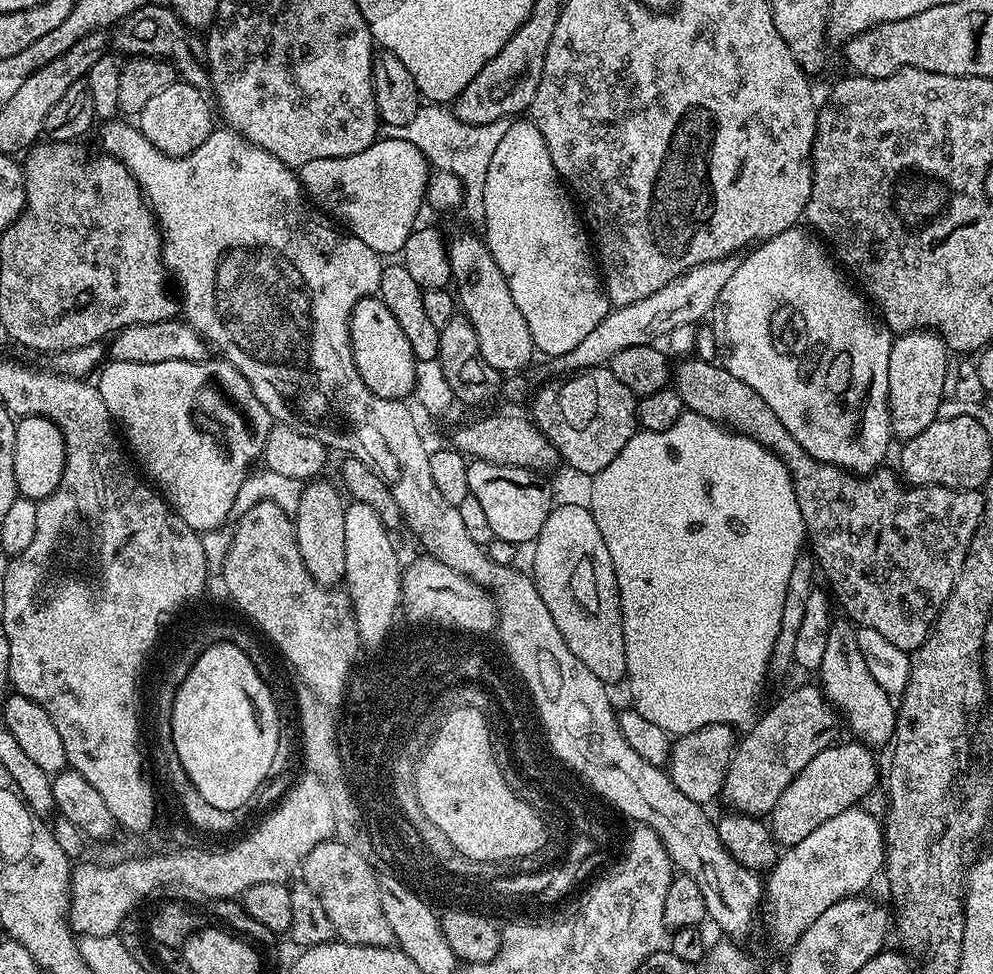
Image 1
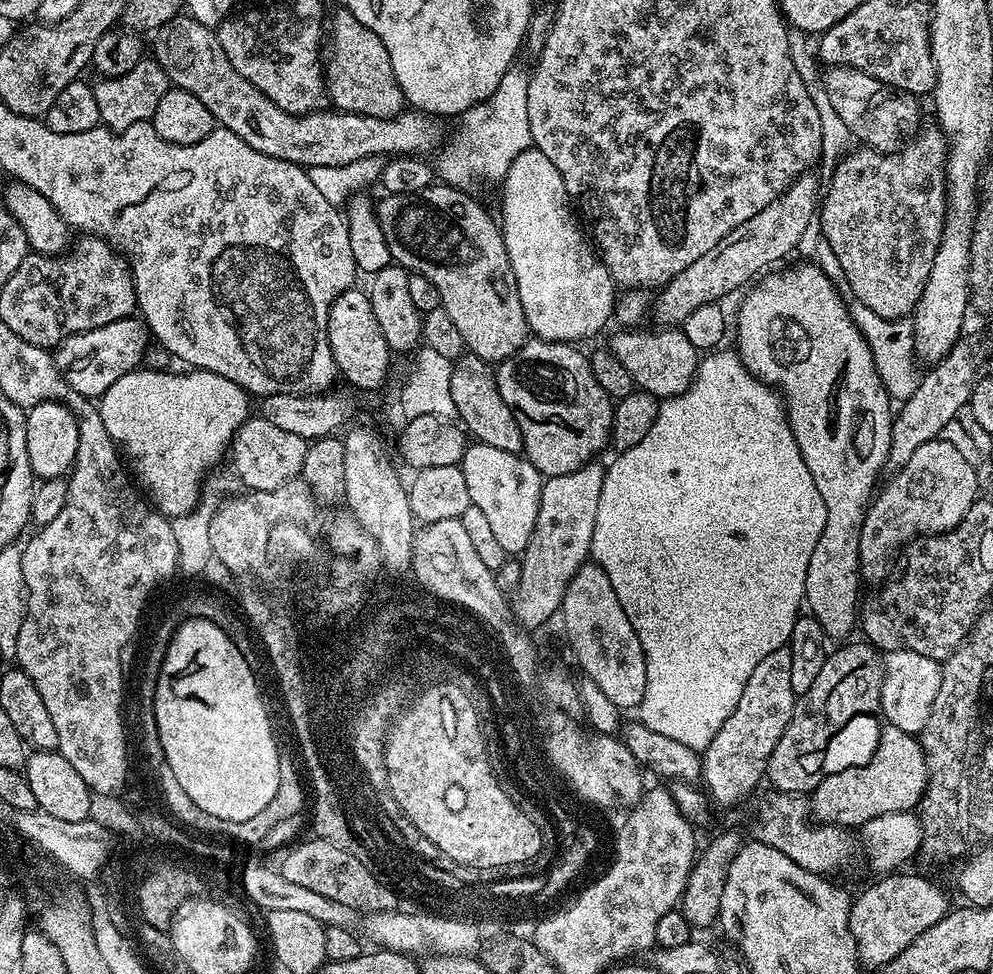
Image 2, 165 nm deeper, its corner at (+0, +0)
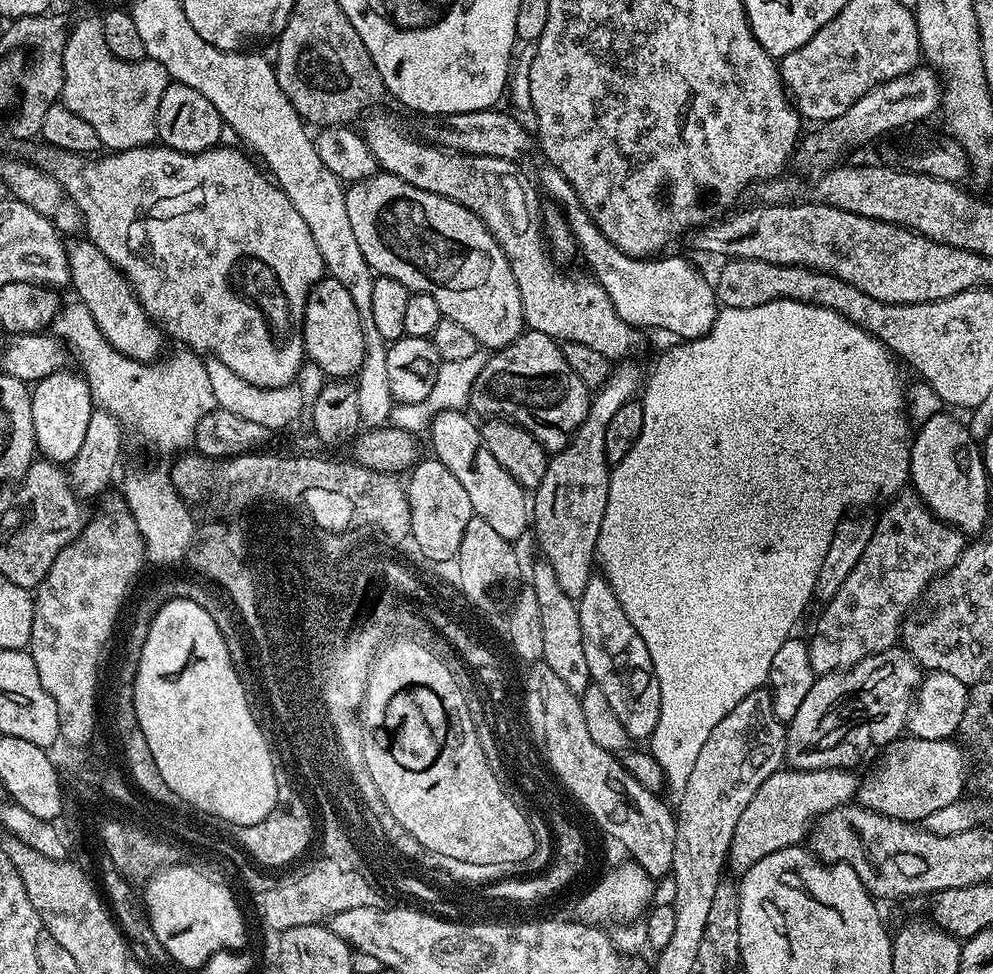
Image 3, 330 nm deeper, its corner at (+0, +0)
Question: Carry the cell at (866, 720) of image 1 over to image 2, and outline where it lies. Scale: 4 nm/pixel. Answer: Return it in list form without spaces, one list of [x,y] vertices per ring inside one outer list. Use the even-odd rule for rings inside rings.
[[[807,262],[799,263],[793,268],[786,269],[785,272],[769,271],[767,274],[761,275],[747,289],[749,292],[745,294],[744,301],[741,302],[740,309],[736,312],[736,345],[734,348],[740,361],[750,370],[750,374],[754,374],[759,380],[764,381],[765,384],[775,388],[780,393],[784,401],[784,408],[788,411],[788,421],[790,422],[790,430],[794,434],[794,442],[798,442],[798,450],[802,454],[802,462],[806,462],[806,470],[810,470],[810,478],[814,478],[814,486],[818,486],[818,494],[822,494],[822,502],[826,502],[826,526],[822,530],[822,538],[818,538],[818,546],[814,546],[814,554],[810,554],[810,566],[806,566],[804,598],[807,611],[820,623],[825,637],[829,641],[840,639],[843,641],[848,638],[843,638],[843,636],[850,635],[858,628],[858,605],[862,600],[862,595],[859,594],[860,587],[862,587],[860,579],[860,531],[865,511],[878,488],[876,479],[884,472],[884,463],[890,450],[890,430],[892,429],[894,404],[882,384],[882,379],[878,376],[878,370],[875,369],[870,346],[852,320],[849,305],[836,293],[838,291],[837,285],[818,266]]]

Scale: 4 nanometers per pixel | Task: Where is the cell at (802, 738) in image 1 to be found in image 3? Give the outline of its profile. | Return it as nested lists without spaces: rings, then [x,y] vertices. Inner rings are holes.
[[[902,646],[888,648],[885,652],[874,654],[853,668],[844,672],[831,672],[826,676],[817,676],[814,686],[810,686],[810,694],[798,706],[798,714],[787,721],[784,738],[784,759],[788,768],[806,770],[822,770],[823,768],[853,767],[859,756],[864,756],[875,744],[887,746],[905,731],[908,722],[908,712],[920,689],[922,669]]]

